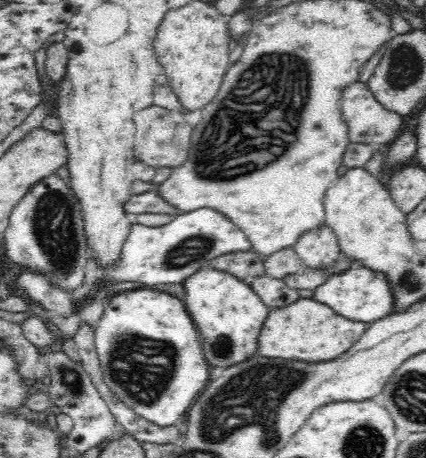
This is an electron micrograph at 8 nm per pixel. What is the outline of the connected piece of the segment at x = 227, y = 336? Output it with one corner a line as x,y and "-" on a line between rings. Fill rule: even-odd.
204,266
186,277
184,290
185,309
202,336
201,349
210,367
229,367
257,354
259,329
270,307
259,299
249,281

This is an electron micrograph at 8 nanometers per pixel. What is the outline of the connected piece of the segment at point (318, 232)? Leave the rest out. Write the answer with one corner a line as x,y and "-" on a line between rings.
325,224
302,233
292,247
306,269
334,266
341,254
334,231

